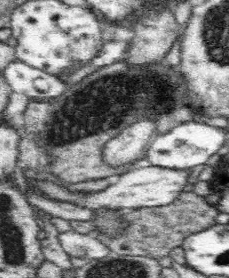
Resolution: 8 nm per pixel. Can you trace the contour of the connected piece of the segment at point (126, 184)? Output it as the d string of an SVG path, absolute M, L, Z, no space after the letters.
M141 164L133 167L128 172L123 173L114 185L108 186L104 191L89 194L68 192L66 188L59 187L56 183L38 182L36 188L52 199L76 203L78 206L91 207L93 210L99 208L120 209L122 207L145 207L154 208L163 205L170 205L178 196L184 192L184 187L188 185L188 178L191 171L189 169L170 169L169 167L158 167L156 165Z

